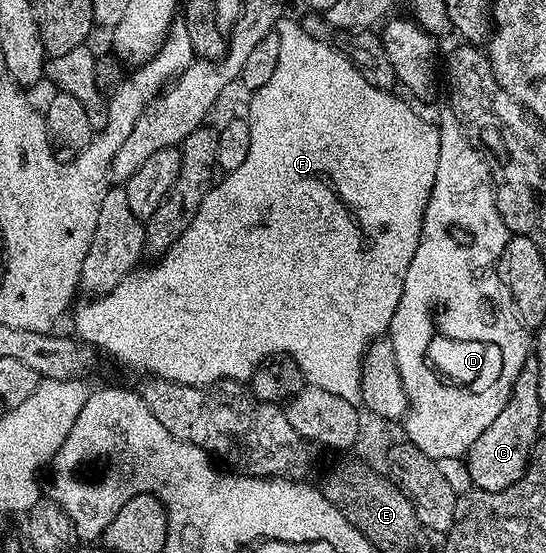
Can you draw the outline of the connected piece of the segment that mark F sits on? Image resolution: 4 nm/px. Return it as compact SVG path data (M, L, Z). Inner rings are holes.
M281 18L280 22L276 24L275 31L280 34L278 65L275 67L270 81L266 81L266 85L262 85L262 89L253 91L250 95L252 100L249 101L248 112L246 112L248 128L250 129L250 153L246 153L246 161L242 161L242 165L238 165L238 169L227 172L223 176L224 180L221 178L219 182L208 190L206 197L202 201L202 205L198 205L198 213L194 213L194 221L190 221L190 225L182 233L182 237L178 237L178 241L174 241L168 247L167 251L155 260L156 267L148 267L145 271L143 269L131 271L110 293L93 298L91 301L88 301L92 303L84 303L80 308L78 308L79 306L75 308L75 311L77 311L76 331L74 331L74 335L81 343L87 343L89 348L95 349L97 352L99 352L98 350L105 351L110 358L117 359L122 366L129 367L132 371L149 371L147 373L149 376L158 379L169 379L172 383L180 383L184 387L208 387L221 381L248 381L251 380L252 372L265 359L273 355L289 355L298 364L302 374L304 374L305 384L317 387L318 389L326 389L326 393L334 393L334 397L342 397L342 401L359 404L360 378L362 377L364 354L373 339L383 336L391 328L392 318L398 309L398 301L402 301L404 282L406 281L406 269L410 269L410 261L414 261L414 249L418 249L418 241L422 233L424 210L428 204L430 193L434 189L434 177L438 173L440 133L435 122L427 123L414 108L407 107L398 96L392 95L396 93L388 89L381 89L370 85L370 81L366 81L366 77L362 77L362 73L358 73L358 69L352 62L342 52L337 51L331 42L310 37L310 33L306 33L306 29L302 29L295 18L293 20L288 18Z

